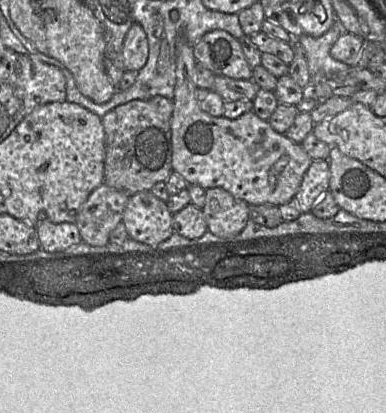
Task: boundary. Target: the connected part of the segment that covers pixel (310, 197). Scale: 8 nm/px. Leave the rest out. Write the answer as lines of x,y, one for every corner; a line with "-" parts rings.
312,160
303,175
293,200
301,213
310,212
314,203
329,189
330,170
327,160

